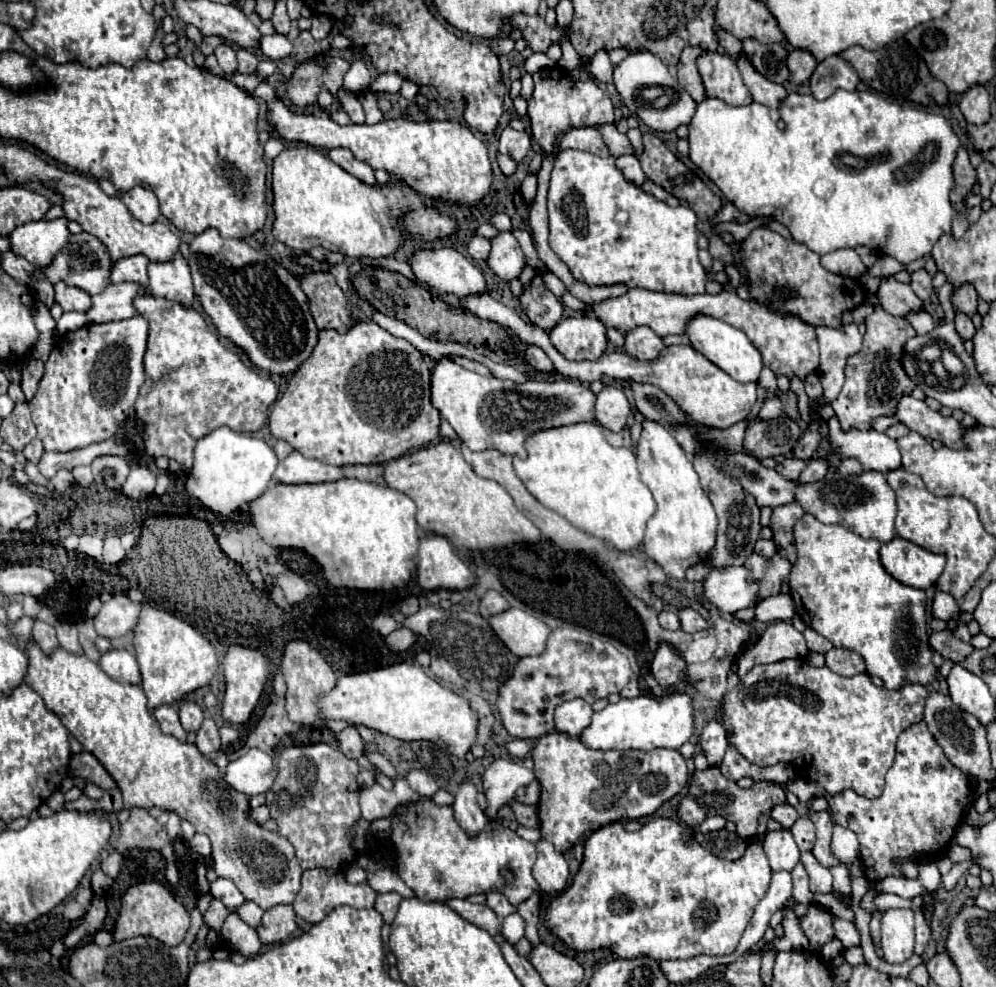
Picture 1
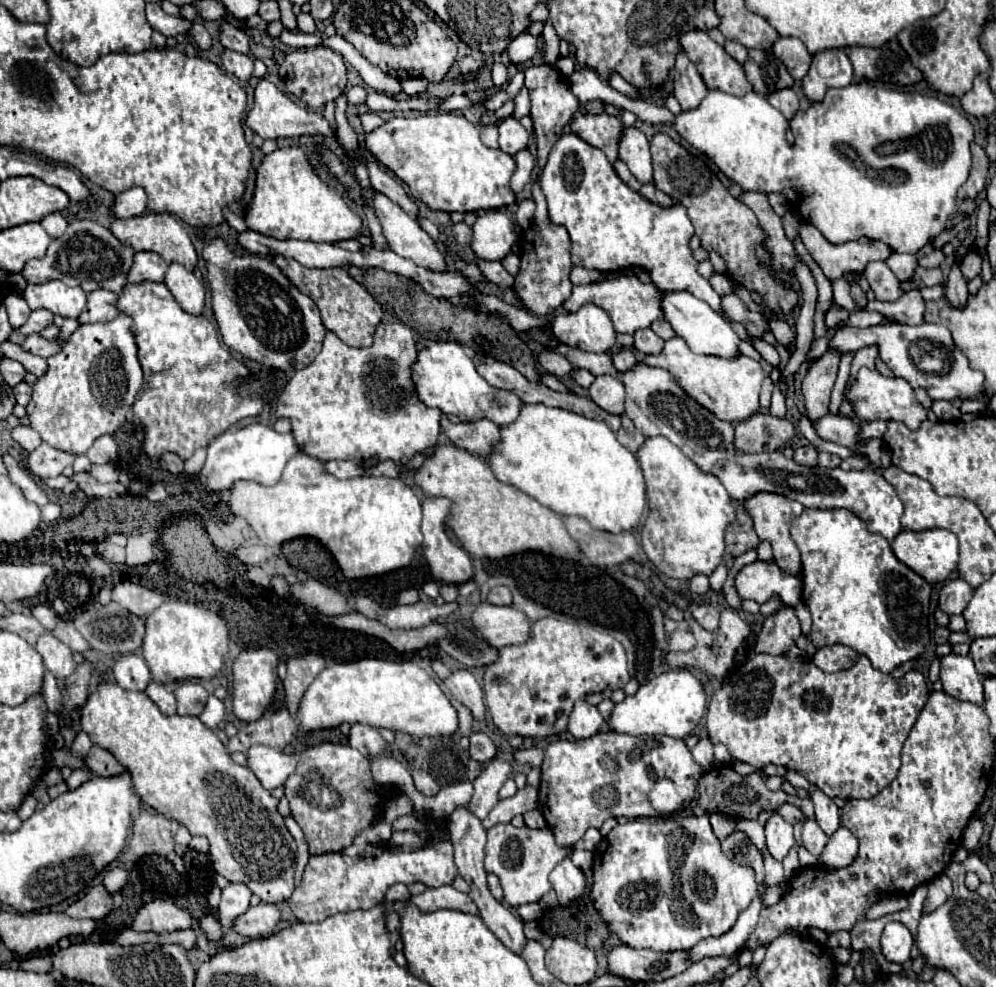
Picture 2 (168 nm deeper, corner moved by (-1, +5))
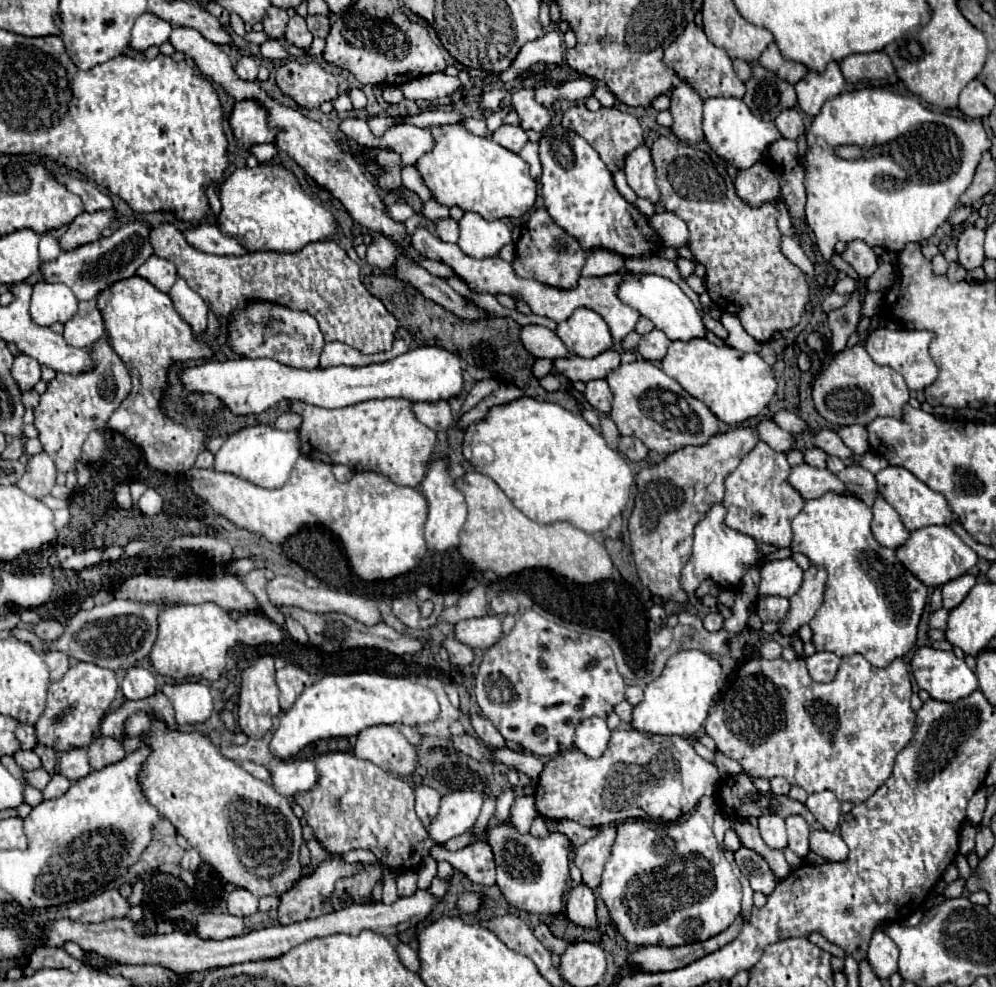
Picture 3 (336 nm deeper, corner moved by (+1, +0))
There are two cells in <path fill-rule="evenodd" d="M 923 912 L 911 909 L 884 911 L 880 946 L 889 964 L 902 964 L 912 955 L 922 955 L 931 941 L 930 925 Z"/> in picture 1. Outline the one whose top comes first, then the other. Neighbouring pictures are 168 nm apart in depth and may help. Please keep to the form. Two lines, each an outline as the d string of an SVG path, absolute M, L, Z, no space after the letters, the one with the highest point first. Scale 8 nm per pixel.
M890 909L884 911L881 923L880 946L883 959L889 964L902 964L909 960L915 945L914 910Z
M914 911L914 925L915 925L915 945L913 946L914 955L922 955L924 950L931 941L930 925L926 923L923 912Z

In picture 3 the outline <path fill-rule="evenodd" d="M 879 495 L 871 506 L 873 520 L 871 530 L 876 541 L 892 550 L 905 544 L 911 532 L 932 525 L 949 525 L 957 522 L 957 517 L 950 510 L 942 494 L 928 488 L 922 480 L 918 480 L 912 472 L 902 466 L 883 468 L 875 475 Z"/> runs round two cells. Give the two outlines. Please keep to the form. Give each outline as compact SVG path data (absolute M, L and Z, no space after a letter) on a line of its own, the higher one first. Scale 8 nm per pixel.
M889 465L887 468L878 471L875 479L879 495L882 495L884 500L893 506L902 523L910 532L924 528L924 526L949 525L952 522L957 522L956 514L950 510L944 496L928 488L922 480L918 480L912 472L905 470L902 466Z
M878 495L871 510L873 515L871 530L879 544L896 550L907 542L911 535L910 530L906 529L898 512L882 495Z

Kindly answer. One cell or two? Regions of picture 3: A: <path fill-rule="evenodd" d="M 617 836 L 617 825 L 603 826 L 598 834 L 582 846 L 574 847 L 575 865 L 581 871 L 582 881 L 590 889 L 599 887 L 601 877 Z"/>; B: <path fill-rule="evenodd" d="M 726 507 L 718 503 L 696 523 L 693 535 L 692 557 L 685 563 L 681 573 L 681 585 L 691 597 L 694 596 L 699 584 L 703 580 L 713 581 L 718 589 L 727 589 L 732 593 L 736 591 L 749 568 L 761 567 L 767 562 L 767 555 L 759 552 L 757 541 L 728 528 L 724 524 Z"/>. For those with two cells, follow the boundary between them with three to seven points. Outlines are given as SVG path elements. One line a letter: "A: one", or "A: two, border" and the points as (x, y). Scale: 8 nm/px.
A: one
B: one

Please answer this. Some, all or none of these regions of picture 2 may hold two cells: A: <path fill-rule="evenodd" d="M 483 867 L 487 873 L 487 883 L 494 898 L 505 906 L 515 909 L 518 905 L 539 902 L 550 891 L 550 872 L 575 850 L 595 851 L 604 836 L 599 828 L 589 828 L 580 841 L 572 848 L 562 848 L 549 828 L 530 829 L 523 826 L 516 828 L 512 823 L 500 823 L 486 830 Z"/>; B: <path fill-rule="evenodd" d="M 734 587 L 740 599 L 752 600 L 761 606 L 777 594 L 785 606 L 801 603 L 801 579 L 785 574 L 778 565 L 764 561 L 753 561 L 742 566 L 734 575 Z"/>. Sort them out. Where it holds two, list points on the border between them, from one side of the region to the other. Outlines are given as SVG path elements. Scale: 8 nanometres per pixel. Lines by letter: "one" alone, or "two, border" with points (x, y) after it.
A: two, border (487, 874), (491, 872), (499, 880), (503, 901)
B: one

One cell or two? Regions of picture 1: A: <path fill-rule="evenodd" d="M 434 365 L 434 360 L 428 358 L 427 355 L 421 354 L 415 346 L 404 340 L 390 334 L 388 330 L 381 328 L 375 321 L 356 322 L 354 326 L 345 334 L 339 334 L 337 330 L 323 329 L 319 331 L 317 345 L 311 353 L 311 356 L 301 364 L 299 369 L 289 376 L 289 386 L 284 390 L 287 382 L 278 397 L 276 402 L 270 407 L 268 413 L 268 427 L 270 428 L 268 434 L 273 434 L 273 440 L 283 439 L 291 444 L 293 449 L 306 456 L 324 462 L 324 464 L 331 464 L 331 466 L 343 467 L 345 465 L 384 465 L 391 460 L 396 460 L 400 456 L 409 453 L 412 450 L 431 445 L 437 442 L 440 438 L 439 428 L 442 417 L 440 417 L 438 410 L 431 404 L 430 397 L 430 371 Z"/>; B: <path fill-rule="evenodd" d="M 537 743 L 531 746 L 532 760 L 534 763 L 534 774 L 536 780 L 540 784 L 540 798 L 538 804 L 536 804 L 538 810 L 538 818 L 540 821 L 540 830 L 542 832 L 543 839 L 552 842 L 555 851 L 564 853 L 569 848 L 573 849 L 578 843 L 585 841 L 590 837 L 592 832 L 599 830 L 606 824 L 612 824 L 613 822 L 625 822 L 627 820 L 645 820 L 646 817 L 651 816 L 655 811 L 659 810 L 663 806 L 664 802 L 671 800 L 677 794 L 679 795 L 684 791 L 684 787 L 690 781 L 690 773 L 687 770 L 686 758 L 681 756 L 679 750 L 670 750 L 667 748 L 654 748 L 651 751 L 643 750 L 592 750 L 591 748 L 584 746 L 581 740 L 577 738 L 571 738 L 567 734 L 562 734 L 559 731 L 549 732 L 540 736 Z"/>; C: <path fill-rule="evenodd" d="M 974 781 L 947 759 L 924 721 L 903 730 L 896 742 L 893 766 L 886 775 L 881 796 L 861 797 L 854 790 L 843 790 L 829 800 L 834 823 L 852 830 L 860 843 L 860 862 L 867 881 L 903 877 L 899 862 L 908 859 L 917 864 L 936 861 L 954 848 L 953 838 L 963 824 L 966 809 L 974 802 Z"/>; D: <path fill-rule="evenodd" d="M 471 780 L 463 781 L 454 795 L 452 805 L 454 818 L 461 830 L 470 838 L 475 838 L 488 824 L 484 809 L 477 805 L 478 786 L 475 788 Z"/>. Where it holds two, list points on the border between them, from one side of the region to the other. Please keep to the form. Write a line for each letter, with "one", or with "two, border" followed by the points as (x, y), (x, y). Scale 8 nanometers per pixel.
A: one
B: one
C: one
D: one

